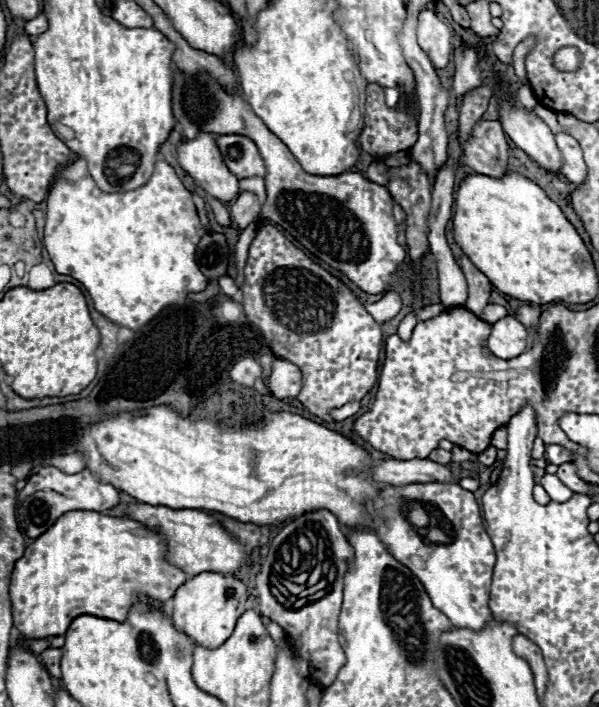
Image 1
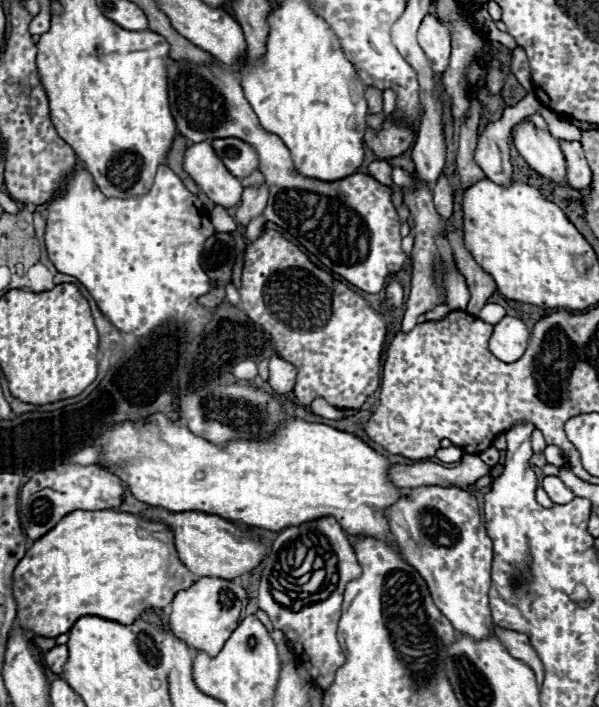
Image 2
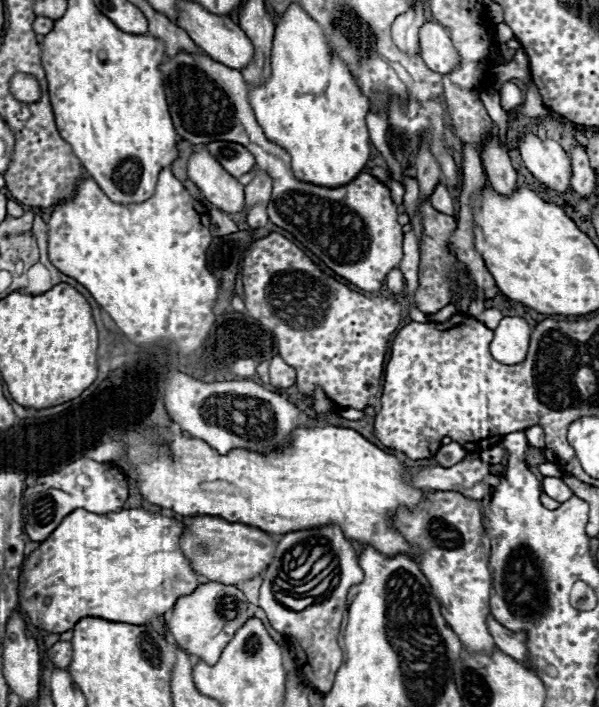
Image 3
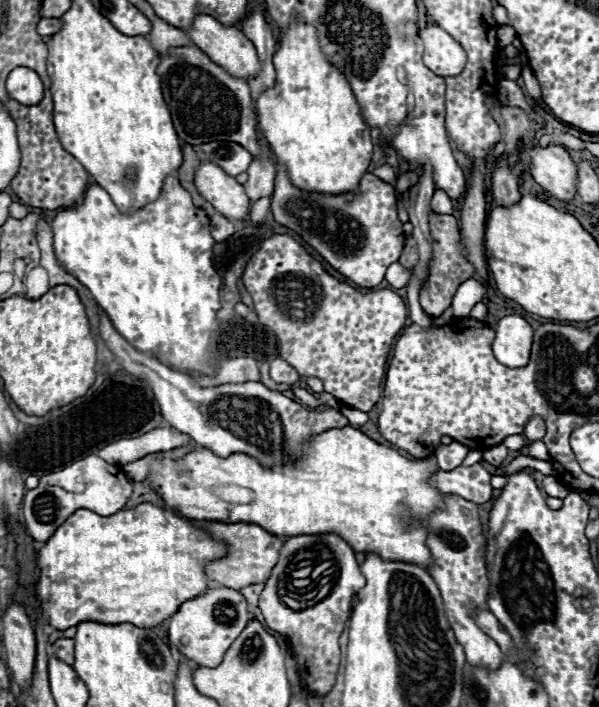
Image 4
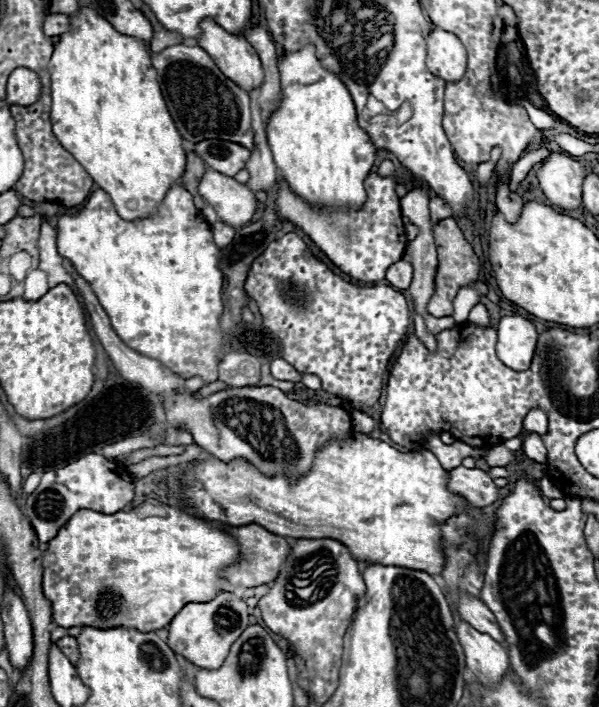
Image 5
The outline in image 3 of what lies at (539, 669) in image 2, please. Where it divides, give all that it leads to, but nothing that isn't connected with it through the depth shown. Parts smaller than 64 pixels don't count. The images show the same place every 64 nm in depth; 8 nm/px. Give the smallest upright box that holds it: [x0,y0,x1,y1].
[488,616,528,662]

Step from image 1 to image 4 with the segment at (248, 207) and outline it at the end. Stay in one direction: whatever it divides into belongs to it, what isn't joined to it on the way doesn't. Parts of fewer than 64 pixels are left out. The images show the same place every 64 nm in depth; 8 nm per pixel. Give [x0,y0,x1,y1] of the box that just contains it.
[244,158,276,202]

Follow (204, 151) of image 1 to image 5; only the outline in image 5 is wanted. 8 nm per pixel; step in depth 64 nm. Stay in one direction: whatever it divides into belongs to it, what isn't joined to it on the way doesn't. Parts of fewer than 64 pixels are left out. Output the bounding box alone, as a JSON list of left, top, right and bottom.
[198,168,256,226]

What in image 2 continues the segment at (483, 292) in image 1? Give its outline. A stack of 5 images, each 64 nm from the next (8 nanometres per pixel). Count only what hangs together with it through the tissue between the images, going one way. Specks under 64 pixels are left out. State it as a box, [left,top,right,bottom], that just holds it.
[448,230,496,316]

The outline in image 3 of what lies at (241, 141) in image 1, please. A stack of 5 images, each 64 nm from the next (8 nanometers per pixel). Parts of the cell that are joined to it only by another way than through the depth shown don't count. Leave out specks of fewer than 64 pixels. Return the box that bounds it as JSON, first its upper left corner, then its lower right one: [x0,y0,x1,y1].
[206,140,256,178]

